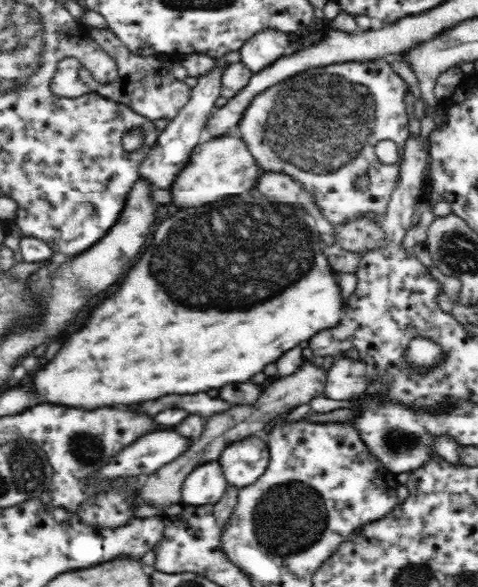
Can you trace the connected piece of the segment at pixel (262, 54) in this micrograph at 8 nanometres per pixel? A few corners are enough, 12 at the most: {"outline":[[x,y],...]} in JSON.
{"outline":[[275,29],[256,33],[239,51],[254,74],[290,53]]}

